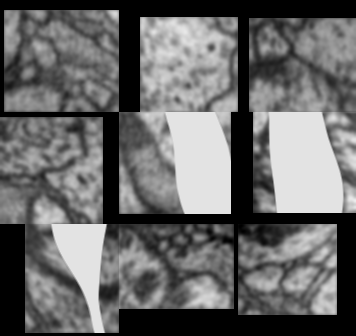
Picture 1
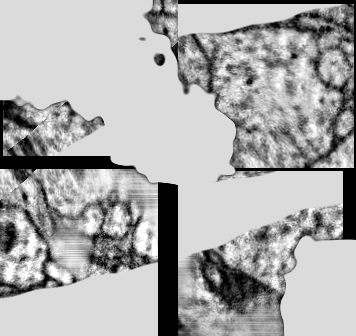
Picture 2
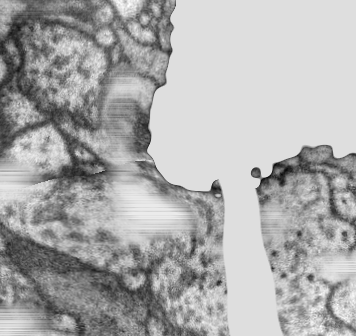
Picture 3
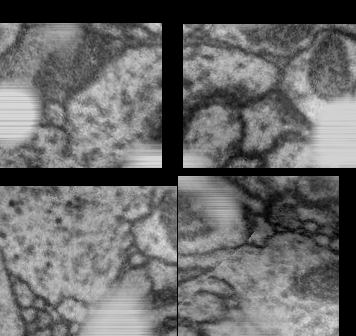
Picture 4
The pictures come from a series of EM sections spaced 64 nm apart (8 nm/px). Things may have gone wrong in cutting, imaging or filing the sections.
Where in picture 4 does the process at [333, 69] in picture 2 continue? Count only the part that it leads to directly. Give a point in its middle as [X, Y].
[69, 311]

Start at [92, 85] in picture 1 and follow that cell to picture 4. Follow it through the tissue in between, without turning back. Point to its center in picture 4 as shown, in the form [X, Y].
[60, 331]

